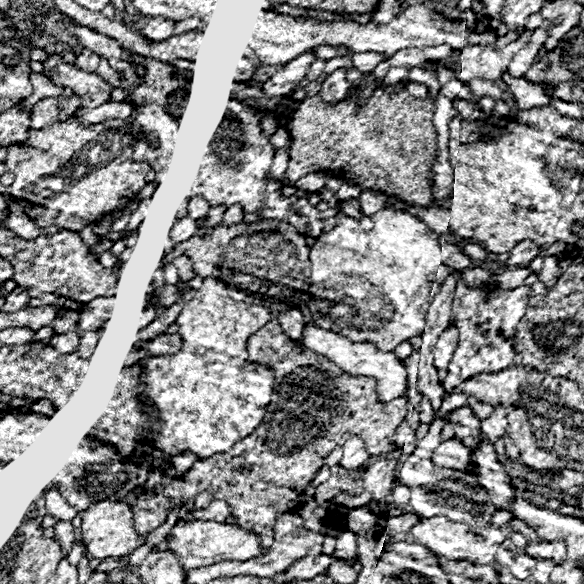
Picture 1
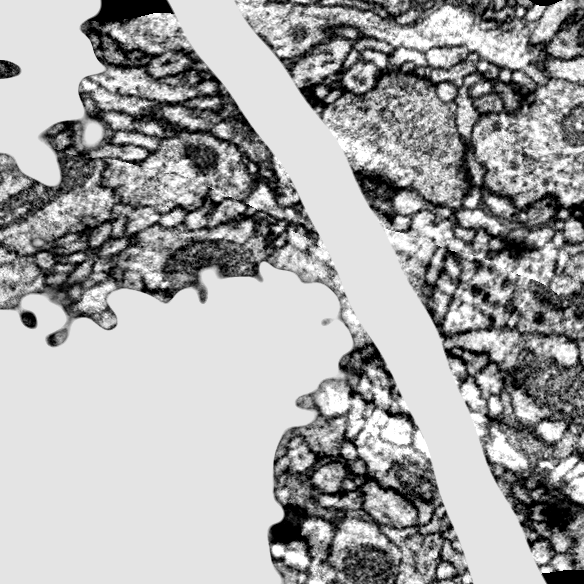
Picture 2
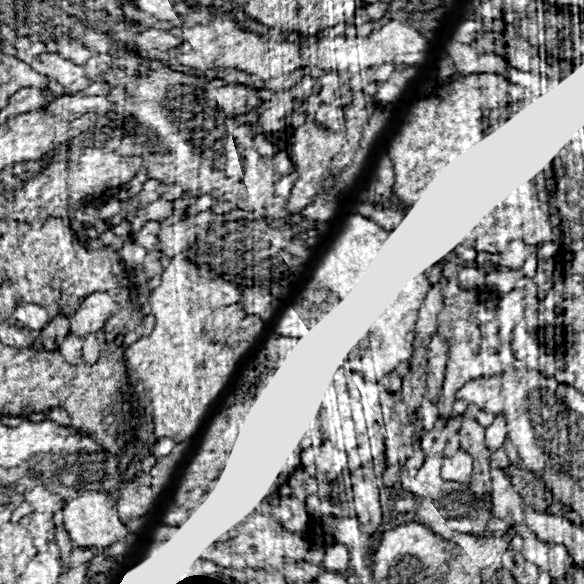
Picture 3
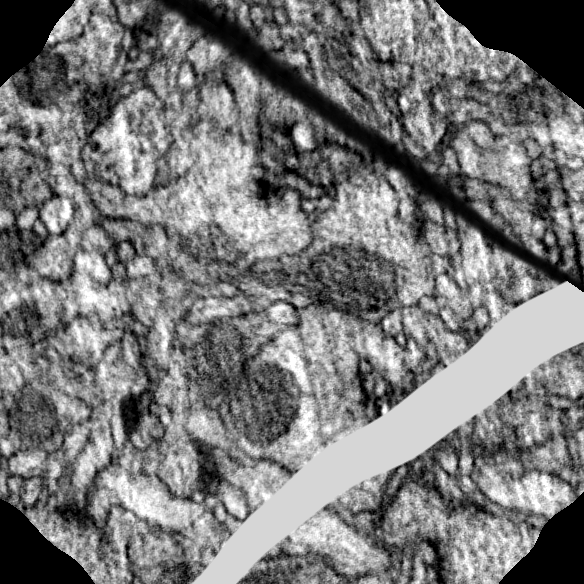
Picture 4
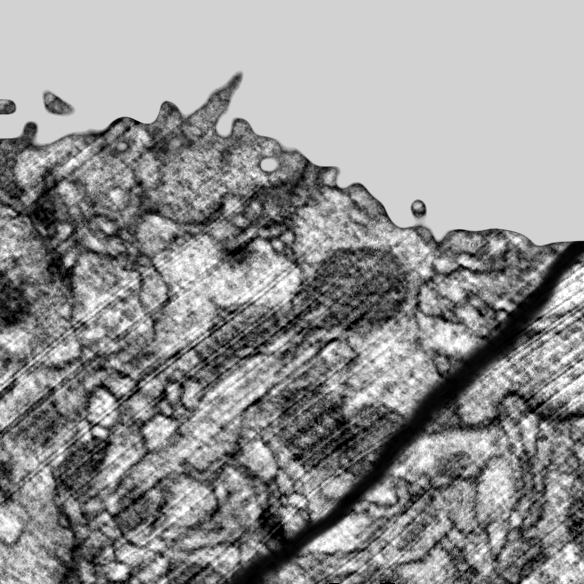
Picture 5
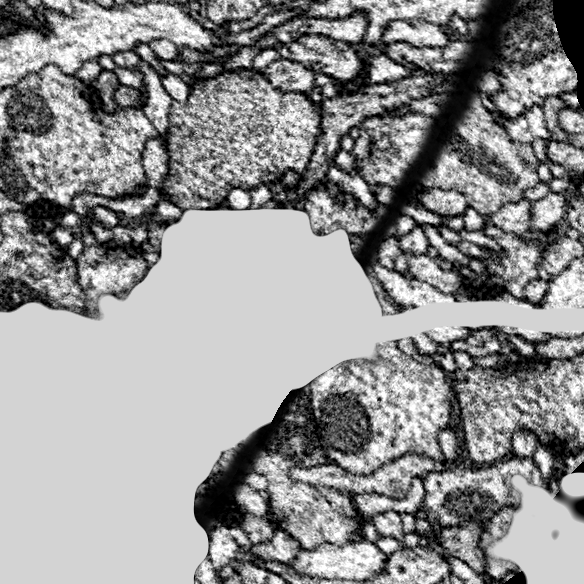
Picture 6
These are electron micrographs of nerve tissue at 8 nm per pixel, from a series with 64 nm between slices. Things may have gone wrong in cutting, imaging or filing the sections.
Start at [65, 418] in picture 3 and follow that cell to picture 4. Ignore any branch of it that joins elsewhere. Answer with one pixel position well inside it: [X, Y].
[427, 551]

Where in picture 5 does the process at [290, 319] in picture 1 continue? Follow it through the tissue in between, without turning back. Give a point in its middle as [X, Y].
[295, 367]

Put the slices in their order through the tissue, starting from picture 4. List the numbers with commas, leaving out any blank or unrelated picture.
4, 5, 6, 2, 1, 3

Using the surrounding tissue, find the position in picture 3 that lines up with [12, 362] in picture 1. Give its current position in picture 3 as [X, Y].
[20, 367]

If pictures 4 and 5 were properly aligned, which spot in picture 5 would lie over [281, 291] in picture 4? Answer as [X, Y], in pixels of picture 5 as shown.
[316, 331]

